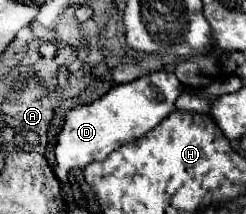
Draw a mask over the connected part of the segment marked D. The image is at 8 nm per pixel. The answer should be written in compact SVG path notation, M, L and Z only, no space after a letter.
M152 72L144 78L136 78L126 84L114 86L108 94L98 98L92 104L76 106L68 112L62 132L58 136L56 152L56 176L58 180L68 180L68 170L84 168L90 162L104 160L110 152L118 150L124 144L130 144L150 132L160 124L170 112L176 110L174 102L184 90L182 82L174 74Z

